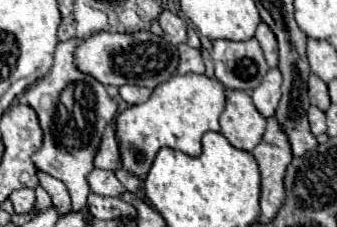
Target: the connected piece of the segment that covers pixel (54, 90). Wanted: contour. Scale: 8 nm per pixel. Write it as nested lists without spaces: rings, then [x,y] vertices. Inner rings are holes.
[[[77,39],[59,43],[51,71],[35,85],[31,85],[19,99],[19,103],[23,105],[27,103],[29,107],[35,109],[43,131],[43,145],[39,151],[33,153],[31,159],[39,171],[49,173],[51,177],[65,183],[71,195],[73,211],[85,209],[89,195],[87,175],[95,169],[93,159],[99,149],[101,135],[107,123],[117,113],[117,105],[107,95],[105,87],[101,87],[101,83],[97,83],[95,79],[89,79],[89,75],[81,75],[81,71],[73,67],[73,49],[77,47],[77,43],[79,43]],[[63,91],[69,91],[69,97],[67,95],[61,97]]]

